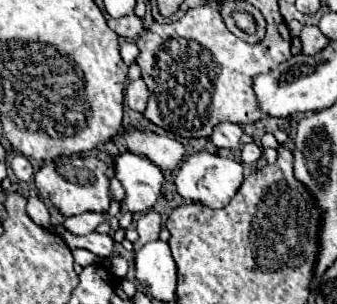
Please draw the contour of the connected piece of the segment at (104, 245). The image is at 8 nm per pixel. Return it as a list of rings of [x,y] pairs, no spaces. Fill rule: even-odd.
[[[65,232],[65,234],[63,234],[63,240],[67,242],[67,246],[69,246],[71,250],[75,250],[75,248],[87,248],[87,250],[95,252],[95,254],[101,256],[101,258],[109,258],[109,256],[113,254],[113,240],[111,240],[111,236],[107,236],[107,234],[91,232],[91,234],[87,234],[87,236],[73,236],[73,234]]]

